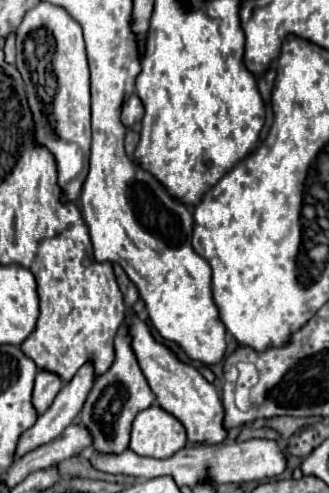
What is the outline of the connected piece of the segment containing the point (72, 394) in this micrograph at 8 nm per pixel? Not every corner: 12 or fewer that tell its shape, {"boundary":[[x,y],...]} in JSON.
{"boundary":[[92,364],[62,386],[20,436],[16,458],[58,438],[76,420],[96,376]]}

